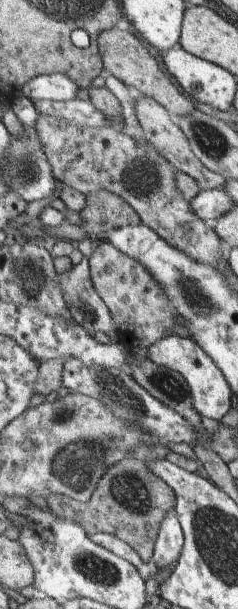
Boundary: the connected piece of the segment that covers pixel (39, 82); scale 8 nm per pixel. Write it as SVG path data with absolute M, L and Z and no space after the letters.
M61 74L39 75L23 85L23 96L32 101L69 101L77 96L78 86Z

